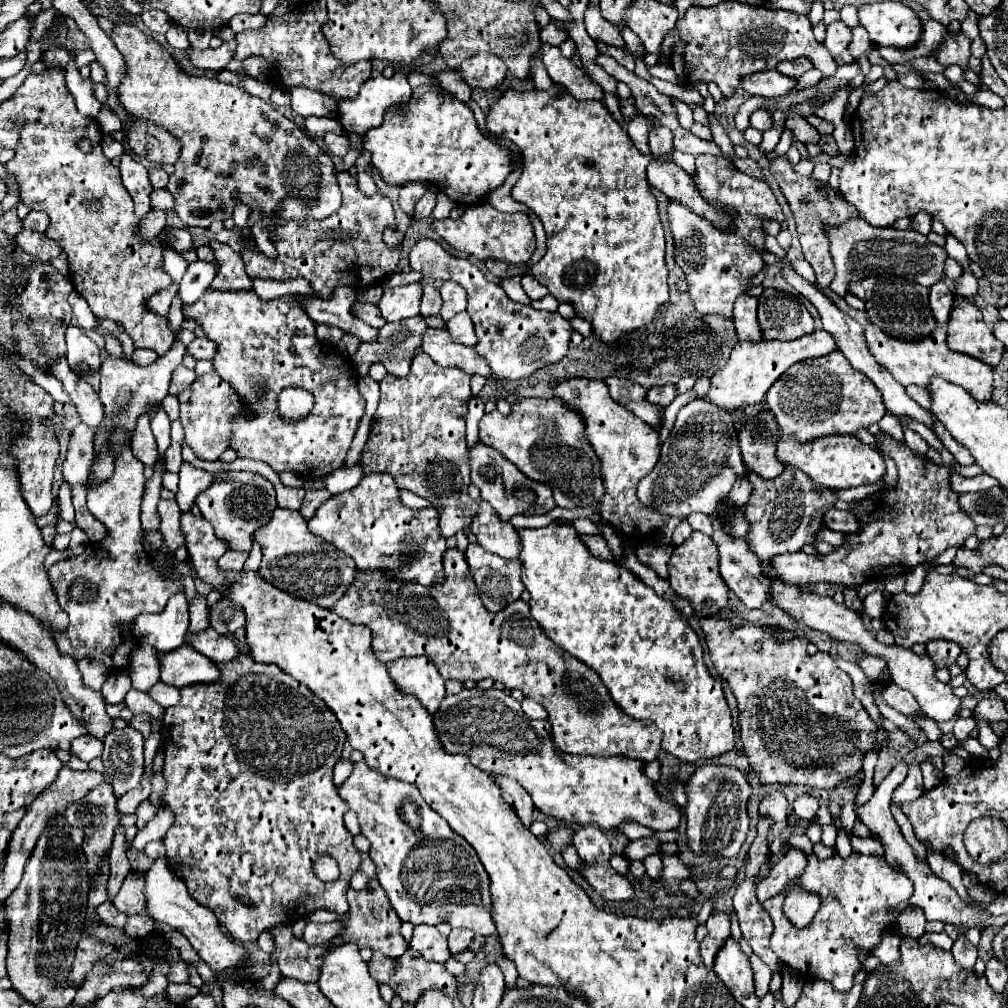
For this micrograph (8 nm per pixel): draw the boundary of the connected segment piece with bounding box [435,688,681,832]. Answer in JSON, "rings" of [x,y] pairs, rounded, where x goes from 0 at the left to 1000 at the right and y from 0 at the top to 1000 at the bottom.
{"rings":[[[485,683],[485,685],[457,685],[455,688],[443,690],[434,708],[432,708],[432,722],[443,746],[451,748],[465,748],[467,758],[475,760],[485,768],[501,768],[511,772],[529,792],[529,798],[563,817],[592,817],[598,823],[612,823],[618,815],[632,815],[646,823],[670,823],[676,815],[676,806],[668,800],[662,792],[658,792],[650,784],[650,776],[640,768],[640,754],[624,752],[624,750],[570,750],[559,748],[553,744],[547,732],[545,716],[527,714],[517,706],[517,698],[509,694],[501,685]]]}

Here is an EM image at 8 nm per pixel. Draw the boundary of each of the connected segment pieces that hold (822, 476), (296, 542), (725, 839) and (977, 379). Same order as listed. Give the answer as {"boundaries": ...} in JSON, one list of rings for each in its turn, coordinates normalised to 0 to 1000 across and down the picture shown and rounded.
{"boundaries":[[[[824,433],[824,435],[813,435],[809,438],[801,438],[799,442],[791,442],[785,438],[785,435],[773,435],[771,438],[771,454],[777,460],[793,462],[803,474],[820,484],[846,484],[854,480],[868,480],[876,476],[878,472],[878,458],[876,452],[866,446],[864,442],[856,440],[850,433]]],[[[273,504],[271,514],[265,522],[259,522],[251,534],[259,540],[261,556],[257,567],[277,585],[301,593],[305,597],[313,597],[320,603],[328,603],[352,577],[354,562],[340,548],[334,548],[320,538],[320,534],[313,532],[305,524],[305,516],[287,504]]],[[[709,758],[693,760],[680,776],[680,788],[682,788],[680,812],[682,812],[684,841],[689,847],[701,845],[715,849],[733,847],[743,823],[741,794],[745,792],[745,778],[737,770],[737,766],[729,760],[709,760]]],[[[938,321],[930,323],[928,329],[924,329],[922,335],[918,335],[916,339],[894,339],[894,337],[888,337],[880,331],[876,331],[876,327],[872,327],[870,323],[862,323],[858,325],[858,335],[860,335],[860,341],[868,353],[868,357],[880,365],[886,375],[890,379],[894,379],[896,383],[902,383],[902,381],[910,381],[914,385],[922,385],[924,381],[924,375],[932,373],[939,379],[945,379],[949,383],[955,383],[967,397],[971,399],[983,399],[985,397],[985,365],[979,363],[977,359],[969,359],[969,355],[963,355],[959,351],[953,351],[953,349],[945,349],[941,347],[939,339],[938,339]]]]}

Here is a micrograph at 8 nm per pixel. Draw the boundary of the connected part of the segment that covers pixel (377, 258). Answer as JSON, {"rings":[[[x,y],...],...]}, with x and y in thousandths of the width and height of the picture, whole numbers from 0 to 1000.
{"rings":[[[332,171],[334,183],[340,190],[340,200],[338,208],[332,210],[324,220],[322,228],[311,230],[307,218],[297,218],[291,222],[291,218],[281,220],[279,224],[273,226],[275,238],[275,254],[267,256],[255,246],[241,246],[237,250],[243,270],[247,276],[257,276],[257,278],[289,278],[289,276],[303,276],[311,290],[320,296],[328,298],[332,286],[336,284],[348,284],[350,288],[356,288],[358,282],[358,272],[360,270],[370,270],[376,266],[376,282],[394,268],[394,262],[398,258],[398,242],[394,244],[384,244],[380,240],[380,230],[384,226],[394,228],[392,224],[392,214],[390,214],[390,204],[384,194],[378,190],[370,194],[362,194],[354,187],[354,179],[346,171]]]}

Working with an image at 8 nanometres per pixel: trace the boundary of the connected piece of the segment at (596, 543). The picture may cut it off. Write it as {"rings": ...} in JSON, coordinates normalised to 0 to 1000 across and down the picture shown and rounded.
{"rings":[[[590,530],[590,532],[576,532],[576,534],[578,534],[578,538],[582,540],[582,544],[586,546],[588,552],[592,552],[596,556],[606,556],[608,554],[608,548],[602,542],[602,536],[598,532]]]}

